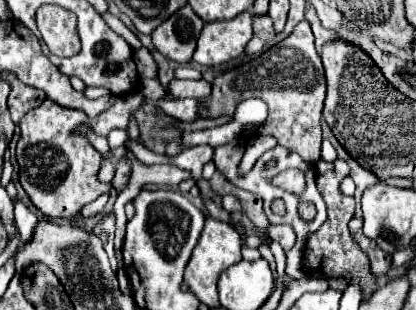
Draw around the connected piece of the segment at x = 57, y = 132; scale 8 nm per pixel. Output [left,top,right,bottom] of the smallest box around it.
[18,91,144,219]

